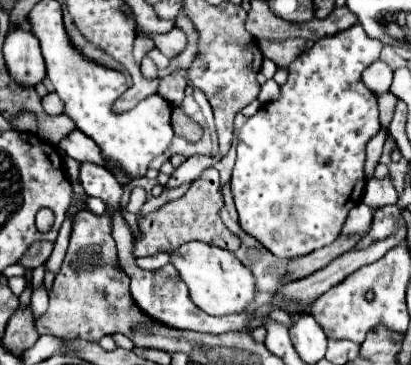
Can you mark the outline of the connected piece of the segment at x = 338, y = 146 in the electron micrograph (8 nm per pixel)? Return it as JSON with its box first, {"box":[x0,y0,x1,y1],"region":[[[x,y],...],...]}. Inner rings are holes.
{"box":[231,23,383,259],"region":[[[359,23],[317,39],[309,51],[289,65],[289,79],[281,87],[279,99],[265,103],[239,129],[237,161],[231,177],[239,225],[281,259],[307,255],[337,239],[341,221],[363,197],[367,183],[363,175],[365,145],[379,133],[381,125],[377,97],[361,83],[361,71],[379,59],[381,47],[383,43],[371,39]]]}

